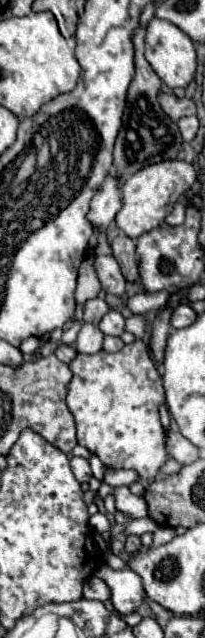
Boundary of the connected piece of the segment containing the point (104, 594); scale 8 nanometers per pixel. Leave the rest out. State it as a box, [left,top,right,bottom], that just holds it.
[84,576,110,602]

